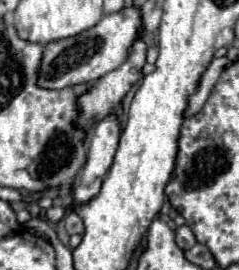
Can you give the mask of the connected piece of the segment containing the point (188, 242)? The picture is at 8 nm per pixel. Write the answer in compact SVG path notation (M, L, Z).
M182 225L182 227L178 227L178 233L176 233L176 237L180 239L180 247L186 251L186 249L190 249L194 243L196 243L196 237L194 237L194 231L188 227L188 225Z

